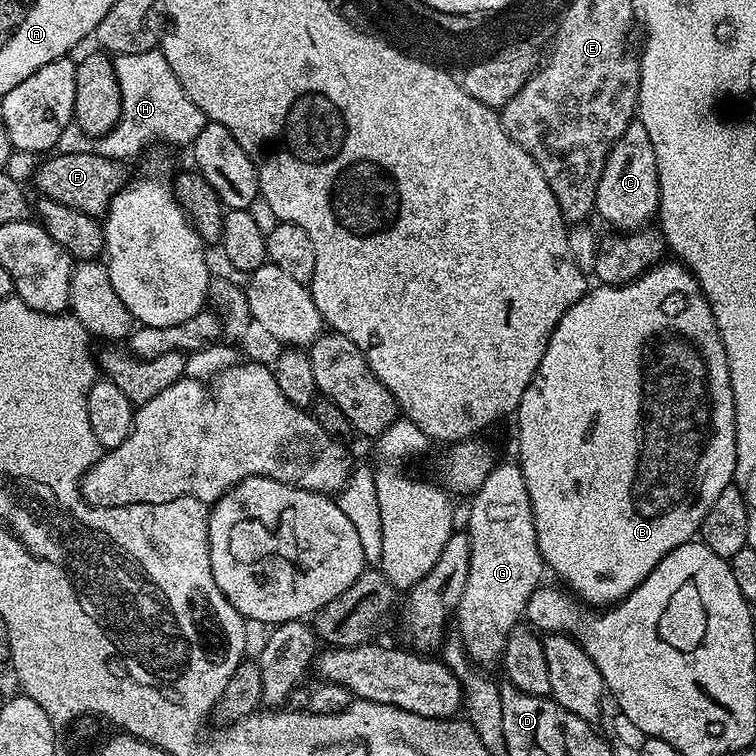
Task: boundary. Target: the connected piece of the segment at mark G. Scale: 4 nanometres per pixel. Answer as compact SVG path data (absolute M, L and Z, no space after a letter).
M497 463L496 467L490 470L486 482L482 482L480 489L471 497L470 503L472 509L467 529L470 542L470 575L466 578L466 590L462 590L462 598L456 607L454 620L455 623L460 623L458 638L466 646L473 664L499 665L509 634L521 623L522 617L528 611L532 595L541 587L543 580L540 579L543 578L544 572L546 573L546 565L538 550L532 503L530 494L526 490L526 478L522 474L519 463Z

